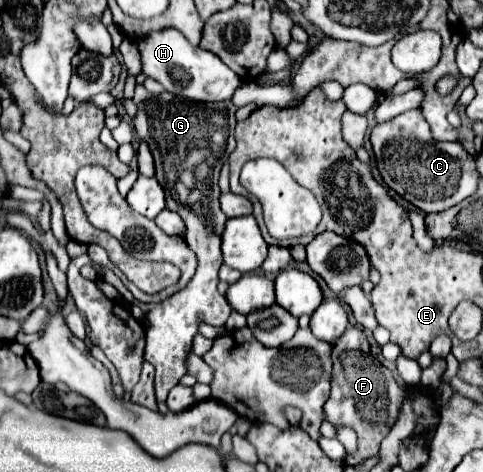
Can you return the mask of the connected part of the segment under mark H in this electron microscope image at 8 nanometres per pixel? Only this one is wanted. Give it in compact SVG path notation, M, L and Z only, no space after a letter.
M172 27L150 31L142 39L138 39L138 51L142 55L142 73L146 77L164 85L168 93L174 93L192 101L200 101L200 103L226 101L232 97L236 87L242 85L240 77L236 77L236 73L232 73L220 61L220 57L200 49L198 45L192 45L178 29L172 29Z

